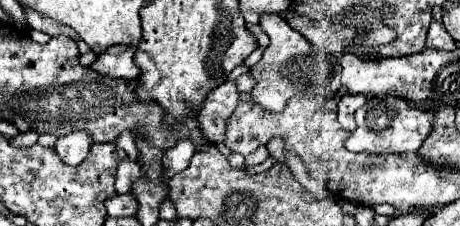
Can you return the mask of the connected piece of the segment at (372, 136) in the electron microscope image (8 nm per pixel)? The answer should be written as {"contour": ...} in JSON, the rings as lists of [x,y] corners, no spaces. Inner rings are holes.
{"contour":[[[371,97],[367,103],[355,111],[357,129],[351,133],[351,137],[345,141],[345,149],[353,153],[369,153],[369,155],[403,155],[403,153],[415,153],[423,137],[429,135],[433,127],[433,115],[427,113],[427,109],[433,107],[431,103],[413,109],[407,105],[407,101],[399,97]]]}

